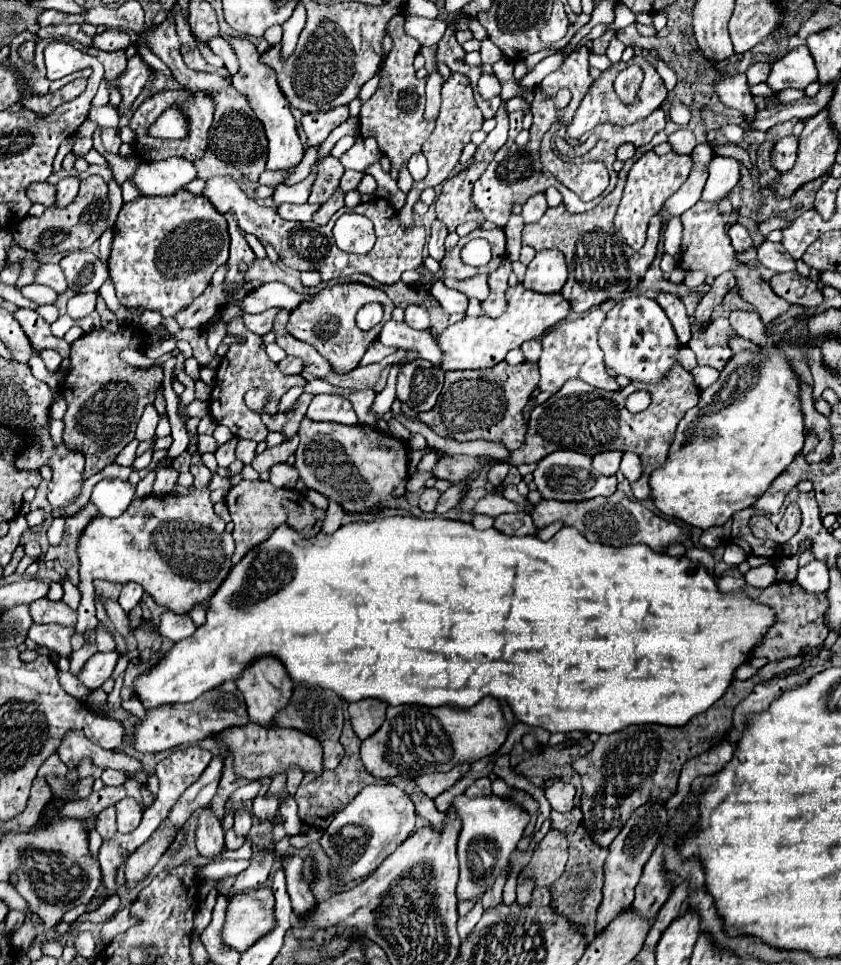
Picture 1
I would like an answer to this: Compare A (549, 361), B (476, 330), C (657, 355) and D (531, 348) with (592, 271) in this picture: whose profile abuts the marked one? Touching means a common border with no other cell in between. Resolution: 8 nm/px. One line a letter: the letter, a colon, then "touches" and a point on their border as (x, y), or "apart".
A: touches (589, 309)
B: touches (567, 302)
C: touches (621, 295)
D: apart

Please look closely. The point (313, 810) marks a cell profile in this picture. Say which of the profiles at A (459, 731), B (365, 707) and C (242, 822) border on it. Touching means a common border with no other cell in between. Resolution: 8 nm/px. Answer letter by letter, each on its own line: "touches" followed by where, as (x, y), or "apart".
A: touches (363, 763)
B: touches (354, 730)
C: apart

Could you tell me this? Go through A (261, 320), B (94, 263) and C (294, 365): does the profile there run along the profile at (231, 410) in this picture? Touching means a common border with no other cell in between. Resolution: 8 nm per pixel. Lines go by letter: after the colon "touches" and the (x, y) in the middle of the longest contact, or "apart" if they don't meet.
A: touches (247, 328)
B: apart
C: touches (286, 373)

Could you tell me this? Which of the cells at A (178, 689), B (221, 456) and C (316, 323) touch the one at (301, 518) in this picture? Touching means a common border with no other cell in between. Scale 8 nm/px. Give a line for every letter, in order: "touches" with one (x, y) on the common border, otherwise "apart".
A: touches (270, 536)
B: apart
C: apart

